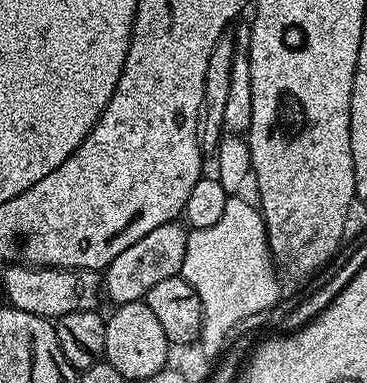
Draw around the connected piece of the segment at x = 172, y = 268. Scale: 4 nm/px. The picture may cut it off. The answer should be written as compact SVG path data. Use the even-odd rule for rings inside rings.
M178 222L156 226L156 230L144 234L140 242L132 242L128 250L116 254L114 261L104 269L106 292L110 295L111 305L137 304L146 297L148 290L152 290L152 286L156 286L156 282L179 275L185 256L187 233L187 229Z

